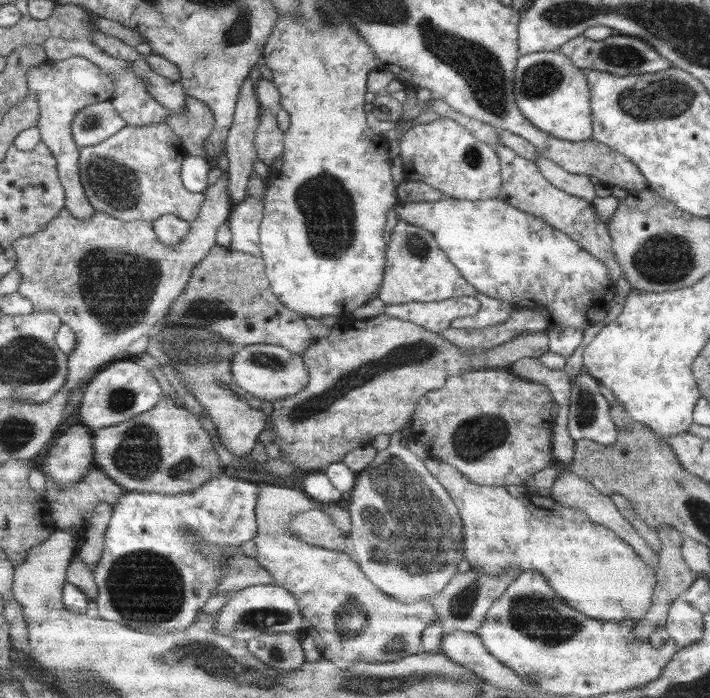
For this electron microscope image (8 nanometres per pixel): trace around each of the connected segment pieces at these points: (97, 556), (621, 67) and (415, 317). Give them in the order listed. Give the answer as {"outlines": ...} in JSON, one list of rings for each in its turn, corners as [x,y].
{"outlines":[[[[100,502],[89,520],[86,537],[81,540],[76,554],[91,568],[103,557],[104,535],[113,513],[113,505]]],[[[617,33],[601,41],[590,40],[582,34],[565,42],[560,47],[560,53],[565,54],[581,70],[600,70],[620,76],[660,72],[673,67],[669,60],[647,42]]],[[[457,296],[443,301],[389,304],[385,306],[384,314],[439,333],[450,327],[452,319],[474,315],[479,308],[480,302],[477,298]]]]}

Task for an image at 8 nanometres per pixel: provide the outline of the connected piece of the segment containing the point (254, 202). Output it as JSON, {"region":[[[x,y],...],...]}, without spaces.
{"region":[[[248,195],[240,204],[233,205],[232,211],[232,241],[228,248],[260,257],[259,229],[263,217],[263,201]]]}

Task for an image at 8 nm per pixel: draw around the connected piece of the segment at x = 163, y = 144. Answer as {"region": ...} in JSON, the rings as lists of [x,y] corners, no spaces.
{"region":[[[168,124],[127,125],[98,145],[80,148],[78,174],[96,211],[126,222],[151,223],[163,214],[173,214],[191,223],[200,212],[205,194],[189,191],[182,182],[181,166],[187,156]]]}

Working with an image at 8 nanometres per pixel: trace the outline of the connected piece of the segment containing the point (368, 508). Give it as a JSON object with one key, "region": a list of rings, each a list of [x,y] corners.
{"region":[[[408,425],[393,432],[389,445],[384,450],[379,450],[376,458],[357,473],[347,506],[352,523],[347,546],[352,559],[374,586],[386,595],[396,598],[398,602],[411,604],[430,602],[434,595],[446,589],[452,577],[458,573],[457,566],[464,558],[465,534],[463,520],[452,497],[428,470],[424,461],[400,443],[401,431],[406,428]]]}

